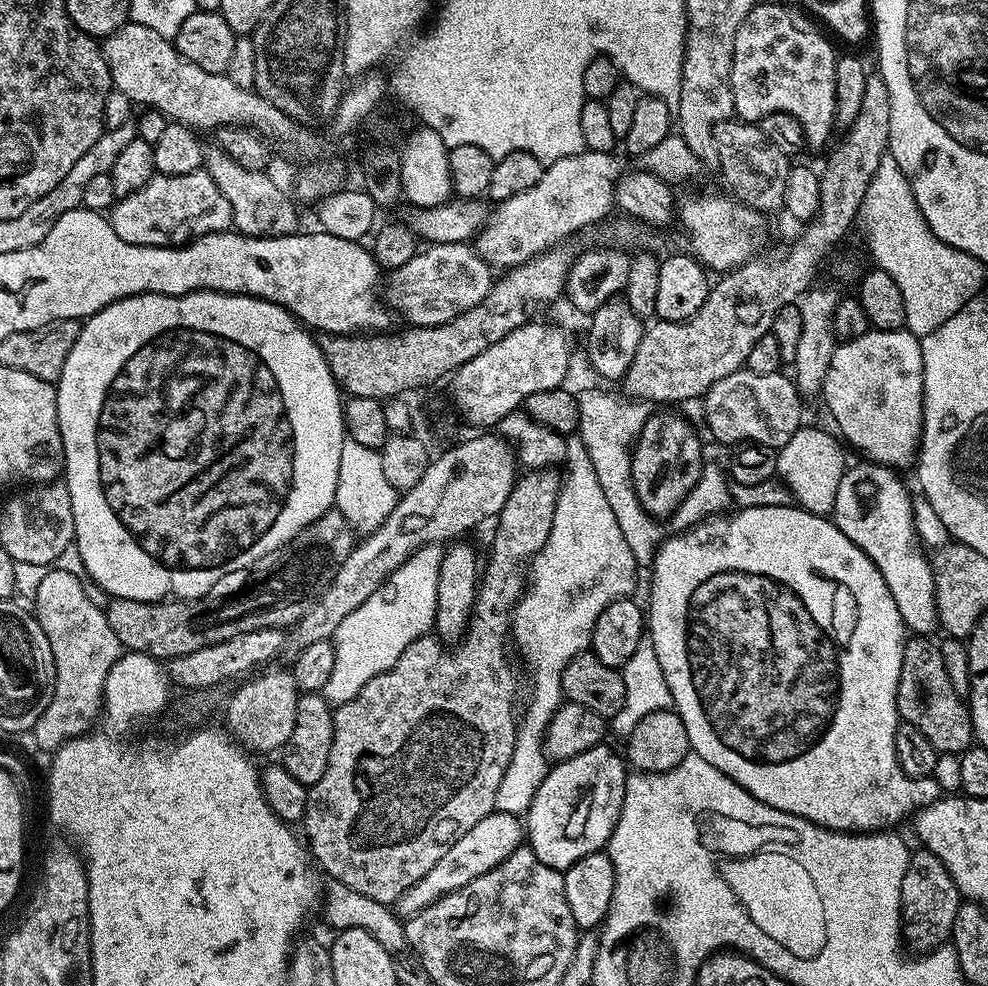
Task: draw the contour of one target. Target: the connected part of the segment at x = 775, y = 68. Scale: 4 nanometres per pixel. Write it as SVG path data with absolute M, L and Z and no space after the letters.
M755 4L750 14L746 14L742 26L738 26L738 34L734 38L732 89L735 115L744 122L759 122L766 114L785 112L800 120L811 147L812 144L816 148L822 147L836 124L834 74L838 59L838 52L832 49L833 41L827 35L824 36L819 36L816 32L803 32L792 21L791 14L776 4Z

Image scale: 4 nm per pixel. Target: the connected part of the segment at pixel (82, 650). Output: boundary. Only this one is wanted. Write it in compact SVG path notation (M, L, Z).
M49 567L46 578L38 582L34 615L42 626L42 634L46 634L50 642L56 667L54 694L50 706L46 706L38 718L34 735L37 746L52 754L68 740L91 732L99 721L104 707L106 676L114 662L120 660L122 649L114 630L110 630L104 608L94 606L94 602L86 598L78 578L61 568Z

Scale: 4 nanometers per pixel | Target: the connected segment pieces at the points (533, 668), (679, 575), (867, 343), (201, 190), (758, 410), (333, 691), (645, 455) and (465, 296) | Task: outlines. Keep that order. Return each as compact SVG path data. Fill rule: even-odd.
M582 446L569 447L567 468L568 476L566 472L560 485L560 497L556 503L556 517L550 530L550 538L546 538L546 546L542 546L540 553L532 559L530 583L512 614L510 636L514 641L515 651L516 648L520 651L520 656L532 675L532 697L528 700L528 709L525 712L523 709L522 719L516 726L516 741L510 766L506 766L506 774L502 774L498 794L494 794L495 811L511 816L523 817L527 813L532 795L538 790L538 786L542 786L542 778L546 778L548 773L550 760L544 751L544 731L562 703L562 670L566 670L568 663L578 653L589 651L598 614L606 610L610 602L631 597L636 588L636 559L634 554L630 554L630 546L622 535L622 529L618 527L618 518L614 518L614 510L610 510L610 502L606 502L606 493L598 482L598 474L594 472L594 462L590 462L590 454L586 454Z
M787 504L778 506L762 506L761 508L741 508L731 514L713 516L710 520L703 520L702 523L689 528L687 532L672 534L661 543L660 549L656 552L656 559L652 562L650 569L652 575L652 593L648 596L646 603L646 632L652 636L655 653L658 654L659 665L662 666L662 673L666 678L666 684L672 695L672 708L682 718L682 726L686 726L688 735L688 747L691 751L698 753L710 766L718 766L722 774L726 774L738 786L745 788L754 798L766 802L774 810L782 810L786 814L794 814L798 818L806 818L818 826L828 828L831 832L879 832L891 829L896 826L899 820L907 821L917 810L933 804L938 799L938 789L931 779L919 780L918 778L906 778L902 766L898 762L898 754L894 746L896 737L896 725L901 723L900 711L896 708L896 691L898 690L898 678L902 674L902 654L906 643L906 629L902 622L902 614L898 614L898 606L894 603L894 594L890 594L890 586L886 586L886 578L878 574L878 566L870 562L870 558L838 526L833 524L828 516L815 516L799 506Z
M870 330L853 340L846 340L837 343L834 354L830 358L830 370L826 370L826 382L822 389L824 404L828 407L828 412L832 415L834 423L840 427L840 432L857 448L860 452L865 452L867 459L874 464L885 464L887 468L893 470L904 470L904 467L911 465L915 461L920 451L920 435L924 425L924 375L922 374L922 346L920 337L914 333L905 330L895 332L882 332L879 330Z
M207 170L162 176L154 174L134 194L122 196L110 209L114 234L122 242L155 248L179 248L211 232L227 232L233 227L230 202L218 190Z
M741 370L734 374L726 374L726 378L714 382L714 386L710 386L710 390L703 396L703 400L706 408L705 425L707 430L712 431L711 439L725 446L735 446L753 440L762 446L770 446L778 450L786 442L790 442L790 438L794 438L794 434L801 431L802 428L800 425L802 396L796 390L795 379L783 371L774 374L758 374Z
M425 544L409 560L402 562L402 566L398 566L398 570L391 572L380 588L374 590L374 594L370 594L370 598L366 598L366 602L362 602L362 606L358 606L358 610L351 612L343 620L342 626L338 626L336 635L331 639L334 646L334 670L322 693L329 704L339 706L350 702L350 698L354 698L358 694L358 690L362 690L362 686L366 686L366 682L370 682L370 678L390 670L390 666L394 666L394 662L398 662L398 658L402 658L402 650L406 650L406 646L410 646L410 642L414 642L420 636L427 636L433 631L436 623L438 570L443 557L441 545Z
M660 410L651 416L642 428L641 436L636 439L636 446L632 449L632 481L634 490L638 494L638 504L645 508L651 516L657 518L671 517L676 507L694 490L698 478L705 466L702 450L702 440L696 437L697 429L688 423L680 414L672 410Z
M471 243L463 244L428 244L421 247L406 266L395 269L391 273L392 278L388 282L388 296L392 299L391 307L401 312L408 319L409 325L425 328L426 326L438 326L450 322L452 318L458 318L458 314L466 314L474 306L478 306L486 294L492 290L494 283L493 265L487 264L476 253Z

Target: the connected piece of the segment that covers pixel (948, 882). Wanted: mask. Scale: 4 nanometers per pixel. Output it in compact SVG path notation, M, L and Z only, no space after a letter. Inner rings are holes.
M913 851L908 857L906 874L902 878L900 895L900 918L902 936L909 949L920 954L927 954L949 943L954 918L962 897L950 870L930 851Z

